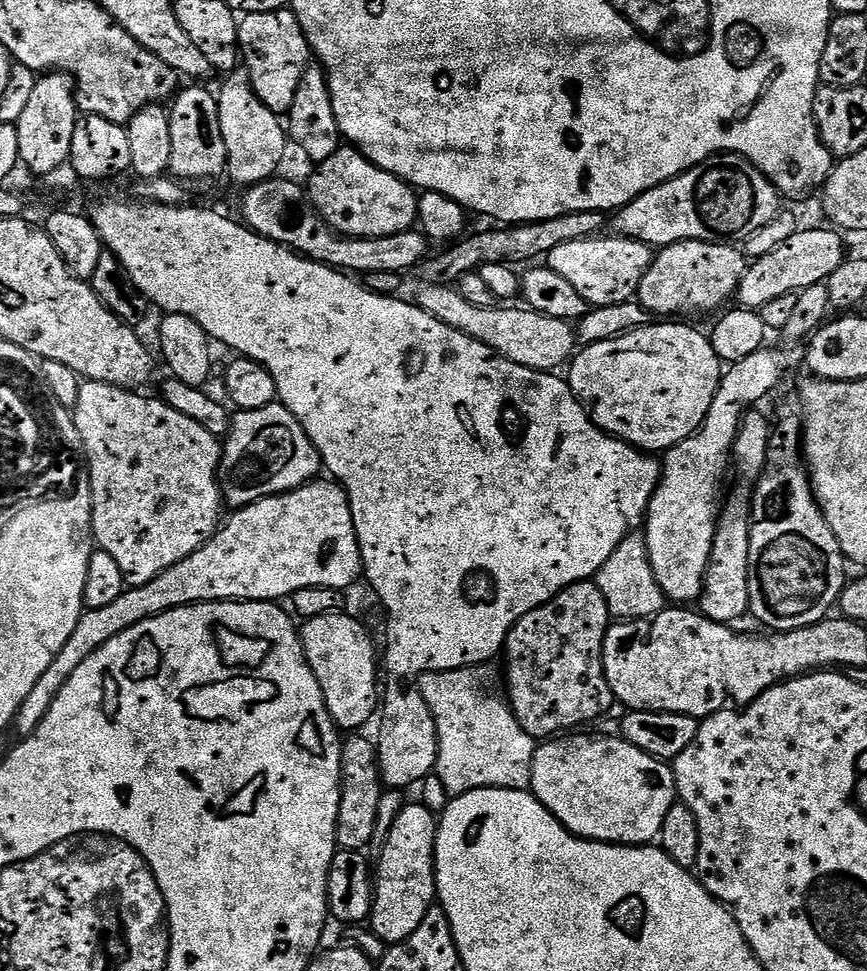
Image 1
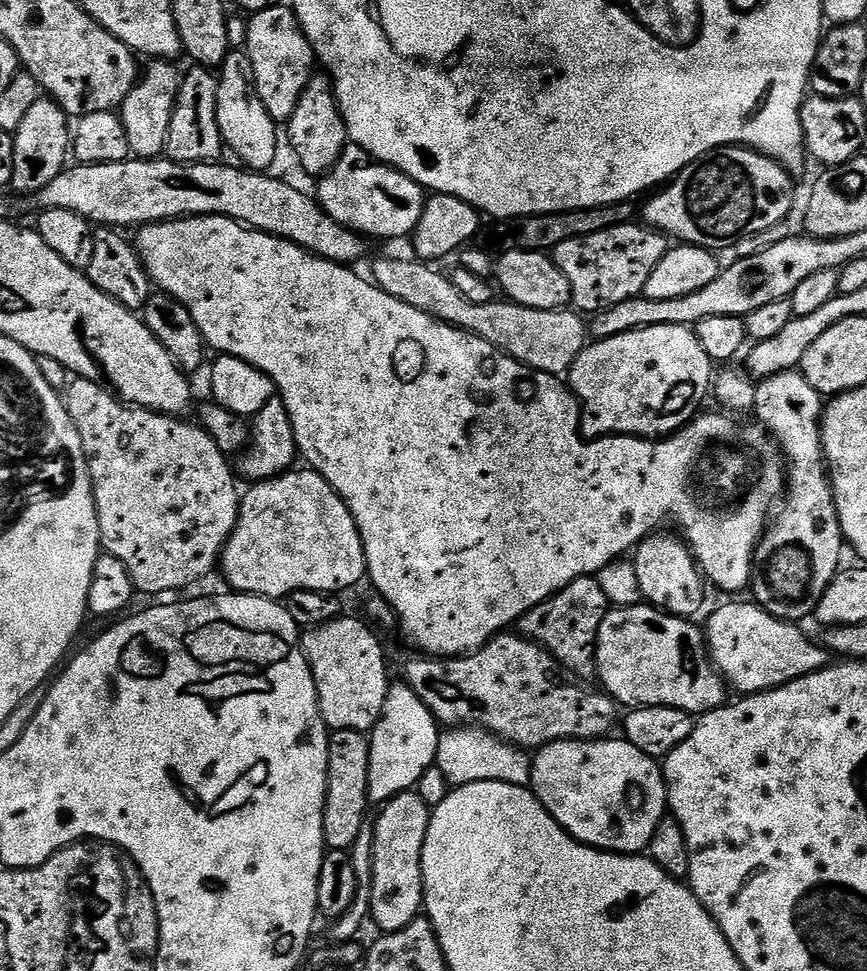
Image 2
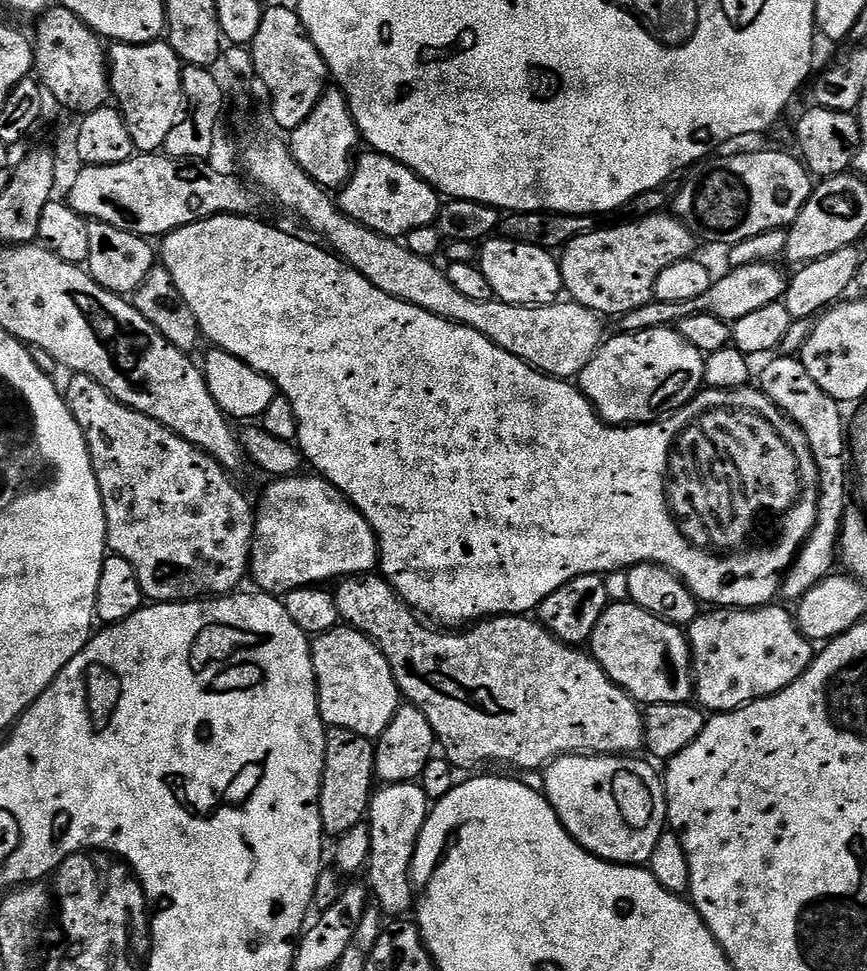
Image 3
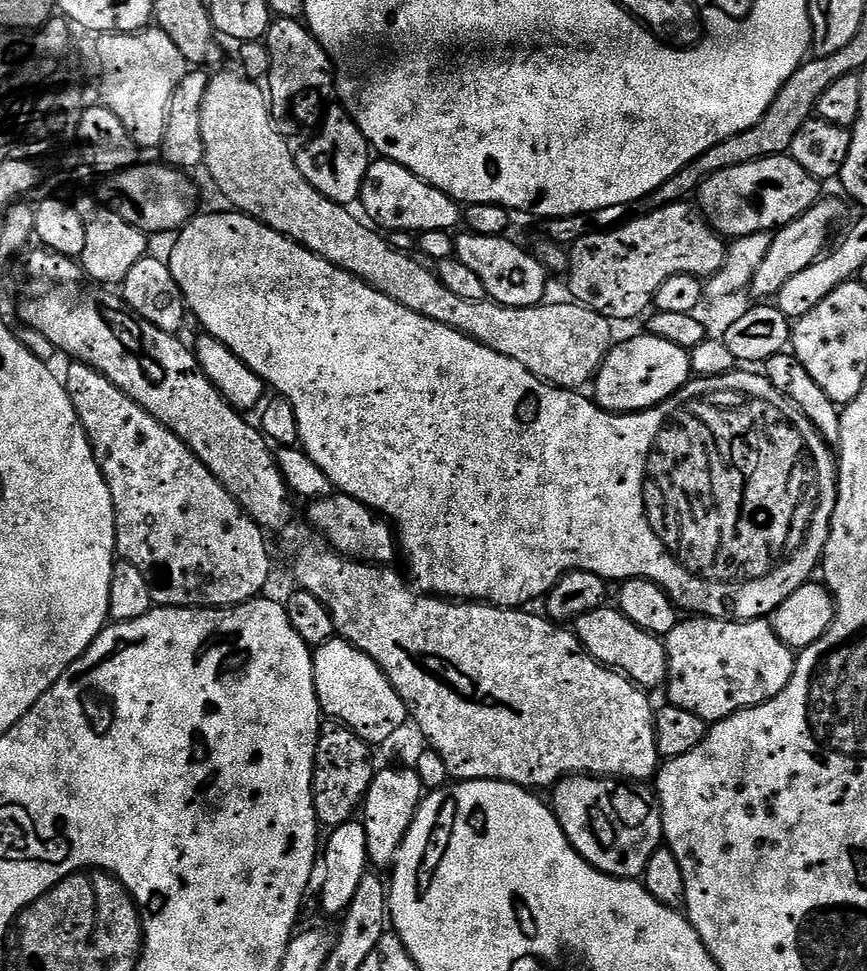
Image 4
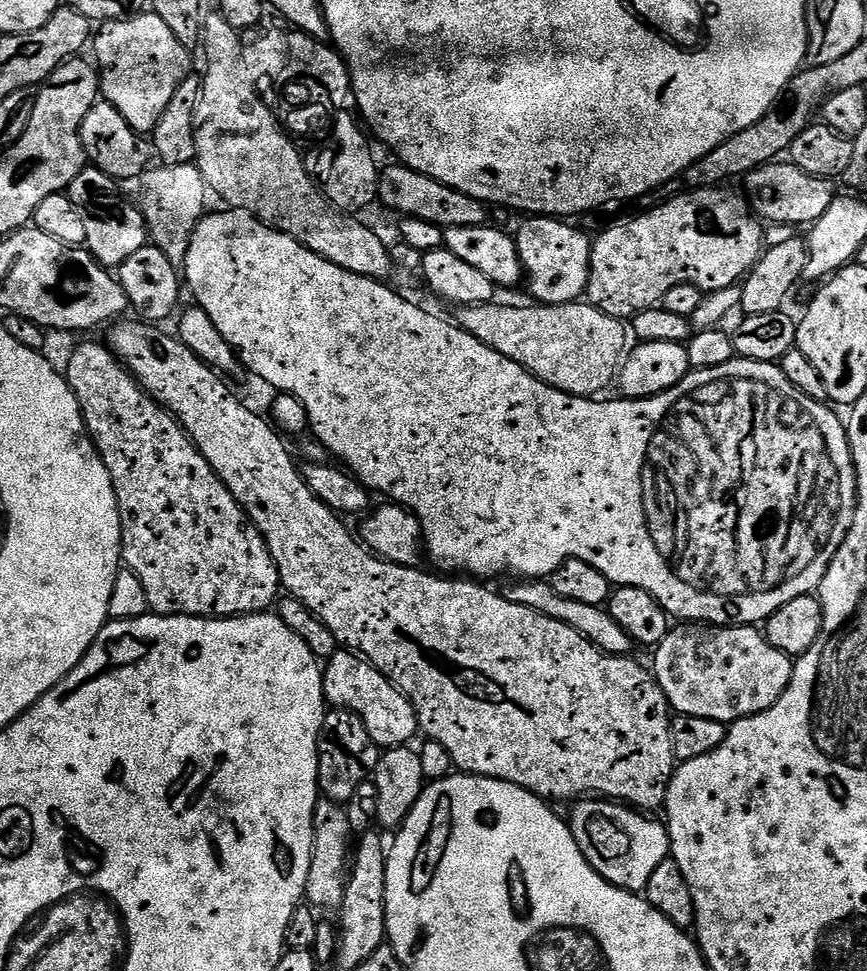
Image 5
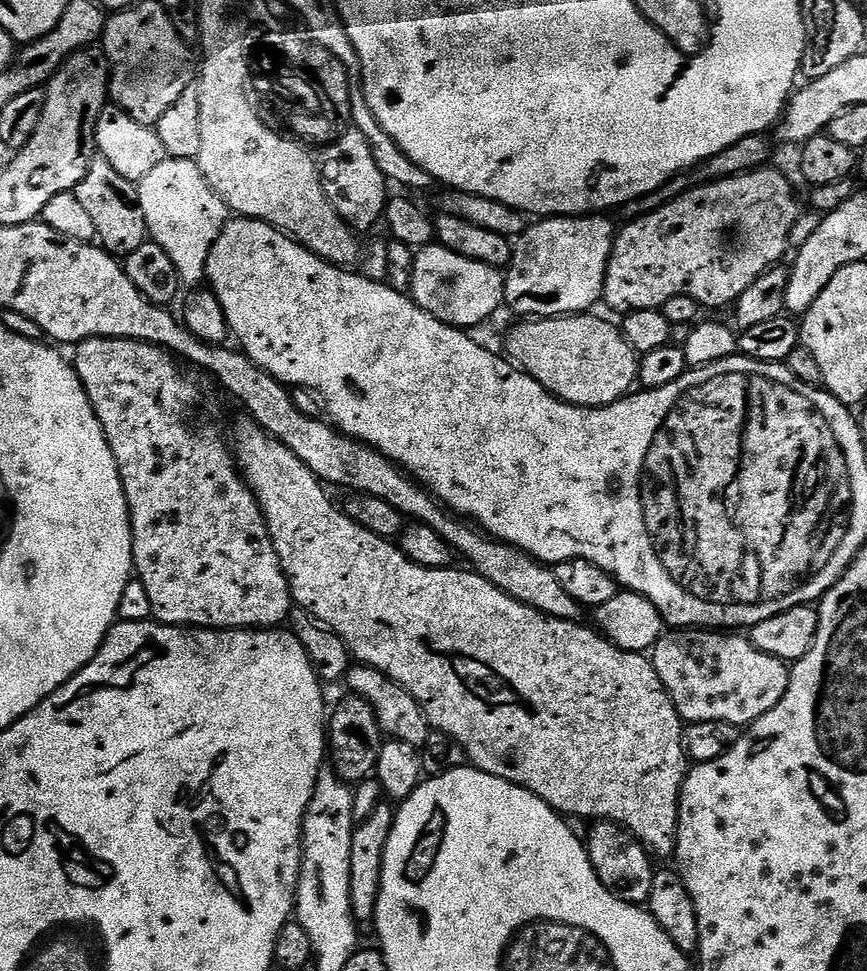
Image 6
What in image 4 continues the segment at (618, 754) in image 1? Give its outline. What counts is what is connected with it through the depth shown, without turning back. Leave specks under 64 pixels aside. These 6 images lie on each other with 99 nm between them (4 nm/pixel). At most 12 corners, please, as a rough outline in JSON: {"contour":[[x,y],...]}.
{"contour":[[577,774],[550,807],[584,861],[643,877],[665,843],[647,783]]}

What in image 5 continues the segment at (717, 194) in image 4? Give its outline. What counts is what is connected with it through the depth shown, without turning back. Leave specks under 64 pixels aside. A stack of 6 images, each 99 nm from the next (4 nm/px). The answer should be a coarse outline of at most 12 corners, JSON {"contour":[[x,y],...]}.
{"contour":[[791,162],[745,177],[770,224],[811,225],[838,196],[835,179]]}

